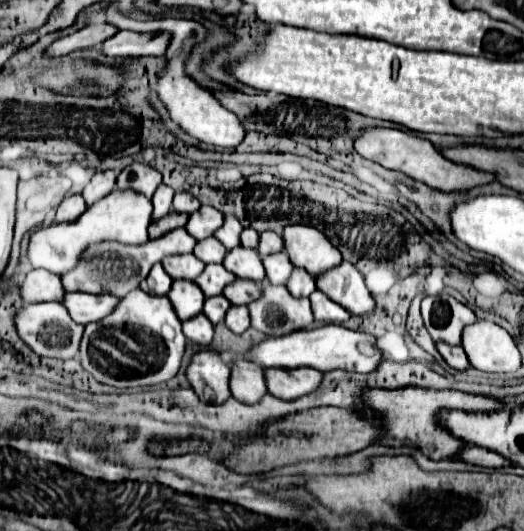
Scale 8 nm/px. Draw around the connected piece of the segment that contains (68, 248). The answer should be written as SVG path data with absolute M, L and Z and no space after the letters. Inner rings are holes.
M115 189L101 201L87 207L85 213L81 217L77 217L77 221L53 223L49 227L37 229L29 237L27 259L29 259L31 267L43 267L51 273L63 275L77 265L87 243L97 243L103 239L115 239L115 241L129 243L129 245L147 243L149 241L147 227L151 223L151 211L153 211L151 201L147 197L141 197L141 193L133 193L133 189L125 189L125 191Z

